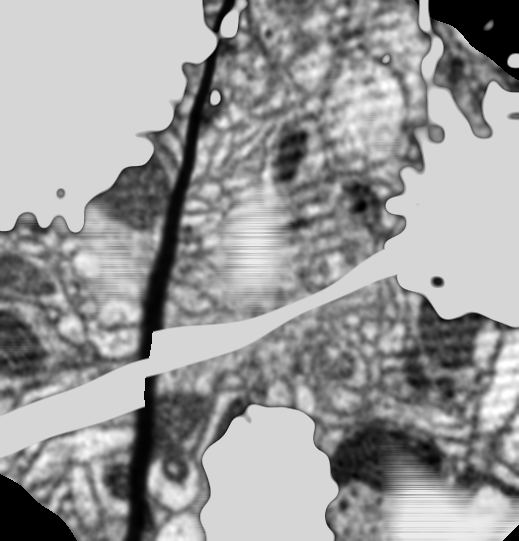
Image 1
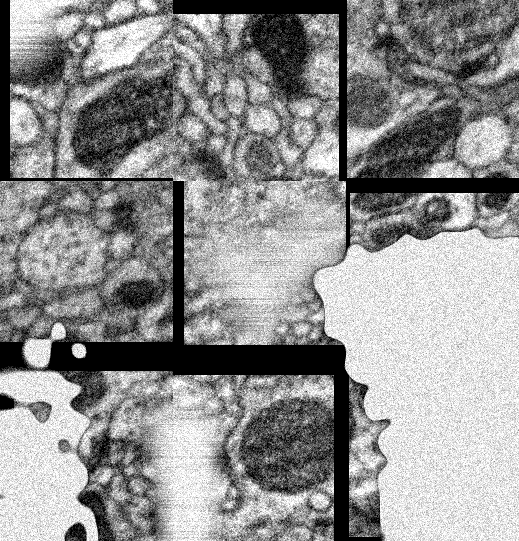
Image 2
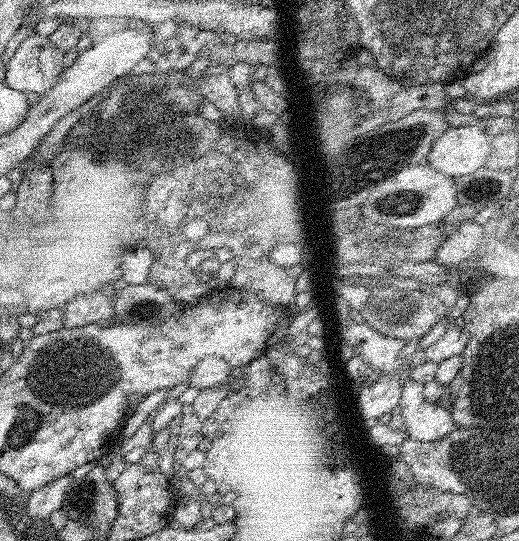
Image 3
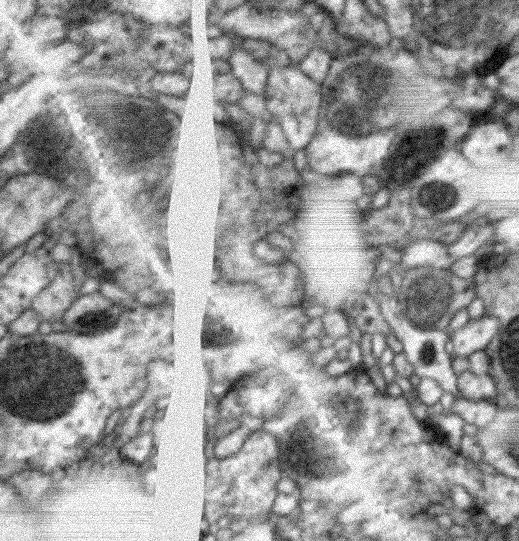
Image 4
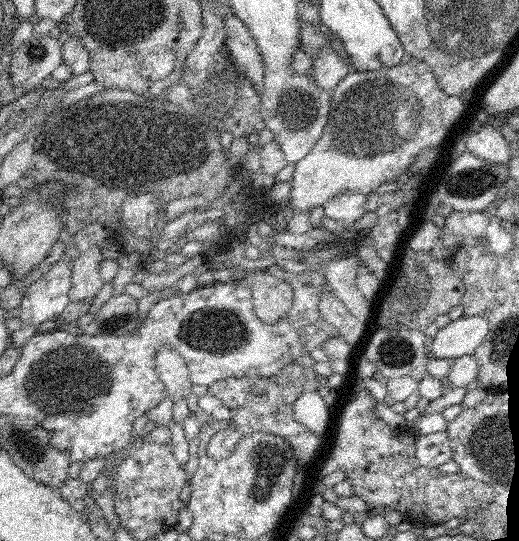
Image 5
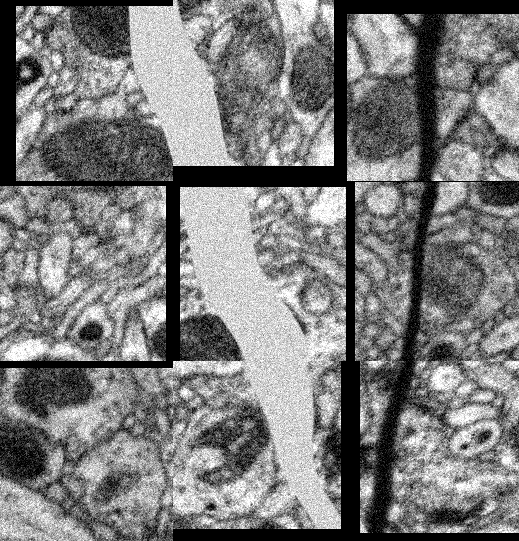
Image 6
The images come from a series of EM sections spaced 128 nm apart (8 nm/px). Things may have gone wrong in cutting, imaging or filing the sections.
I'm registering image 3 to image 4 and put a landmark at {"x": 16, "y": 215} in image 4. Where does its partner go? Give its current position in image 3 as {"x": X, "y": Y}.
{"x": 51, "y": 207}

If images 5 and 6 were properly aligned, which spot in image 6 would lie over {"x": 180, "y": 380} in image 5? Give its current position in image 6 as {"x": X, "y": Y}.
{"x": 161, "y": 389}

